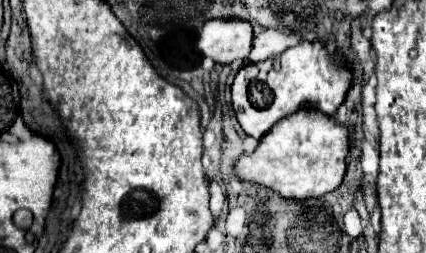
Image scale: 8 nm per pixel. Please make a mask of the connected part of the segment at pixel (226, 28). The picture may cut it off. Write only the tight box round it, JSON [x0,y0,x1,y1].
[197,18,253,64]

